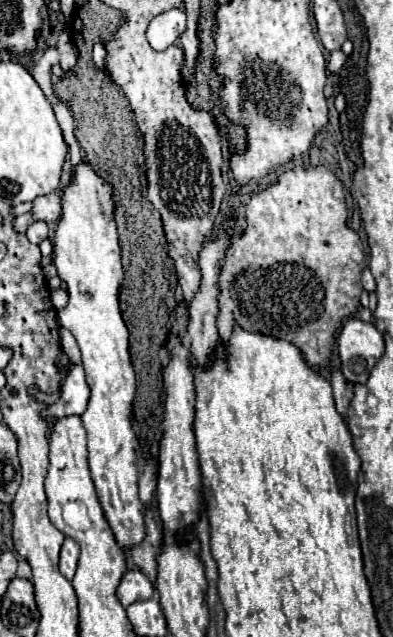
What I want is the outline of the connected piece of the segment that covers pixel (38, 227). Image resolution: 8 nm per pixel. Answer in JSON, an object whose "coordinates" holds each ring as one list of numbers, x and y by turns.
{"coordinates":[[34,222,28,230,26,230,26,236,32,244,40,244,44,238,48,238,48,226,46,222]]}

